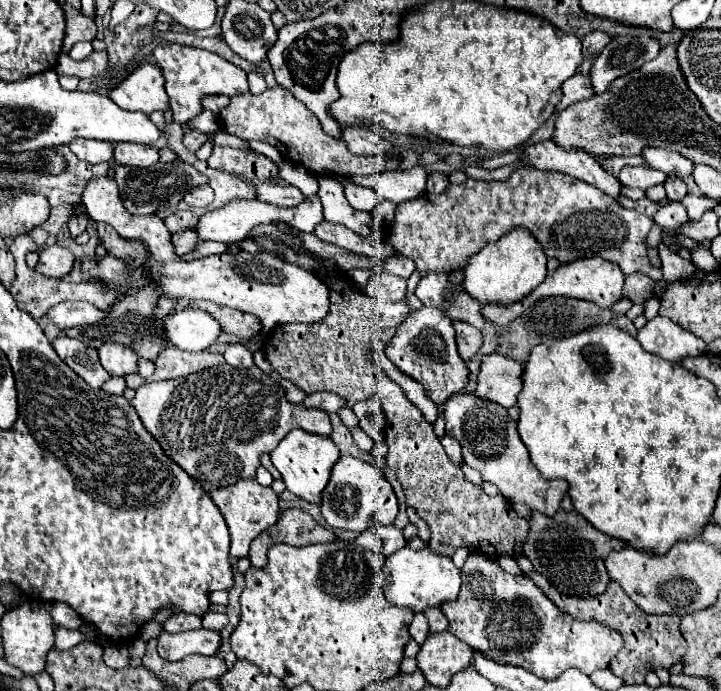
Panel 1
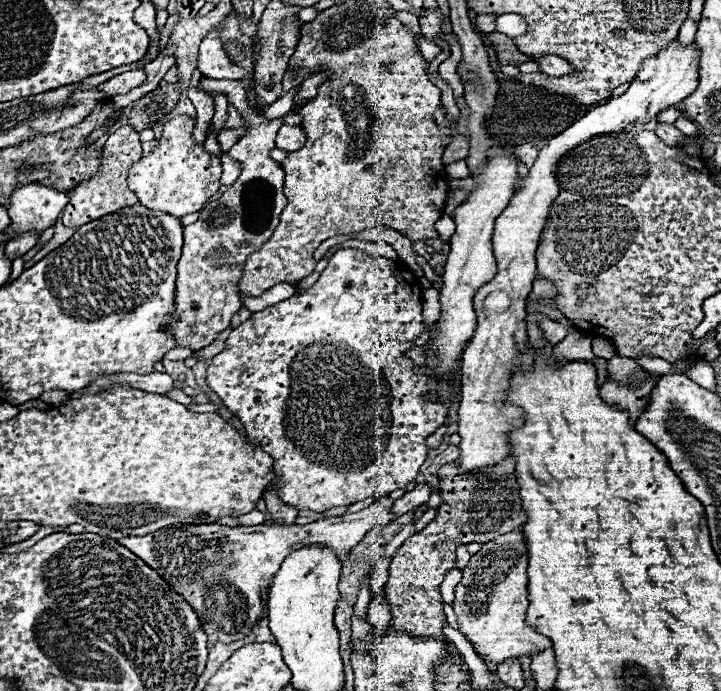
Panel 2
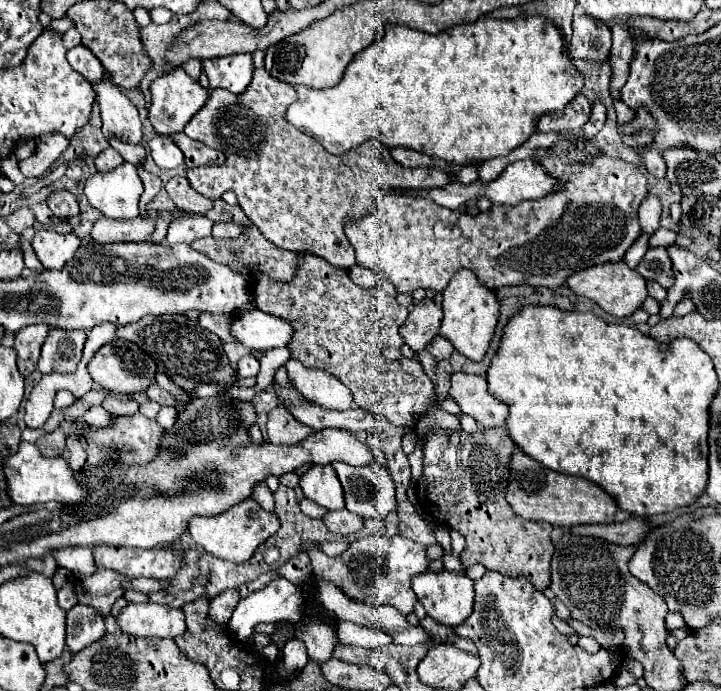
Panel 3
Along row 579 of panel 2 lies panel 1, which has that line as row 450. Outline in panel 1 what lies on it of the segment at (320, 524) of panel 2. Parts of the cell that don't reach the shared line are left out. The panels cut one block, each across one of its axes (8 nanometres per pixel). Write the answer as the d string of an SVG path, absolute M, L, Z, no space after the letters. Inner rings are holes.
M220 364L180 380L146 382L136 390L132 406L166 456L176 460L208 494L238 480L254 478L260 456L270 454L294 428L318 436L332 434L326 412L286 402L280 384L256 366L246 370Z

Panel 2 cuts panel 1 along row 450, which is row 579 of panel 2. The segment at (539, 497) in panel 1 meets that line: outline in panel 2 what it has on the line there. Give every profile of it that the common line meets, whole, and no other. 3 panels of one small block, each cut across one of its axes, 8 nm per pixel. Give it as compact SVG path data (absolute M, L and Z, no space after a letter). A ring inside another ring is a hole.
M516 528L496 540L486 542L464 568L464 578L456 586L454 612L458 616L460 632L468 636L476 652L500 664L506 658L520 658L522 654L536 654L552 646L546 636L526 624L528 608L528 552L522 528Z

